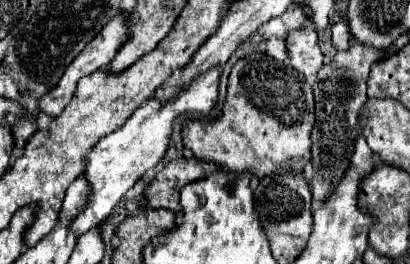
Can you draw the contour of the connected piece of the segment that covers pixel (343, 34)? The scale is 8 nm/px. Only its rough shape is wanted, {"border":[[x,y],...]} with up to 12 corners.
{"border":[[348,24],[332,26],[334,50],[352,46]]}

